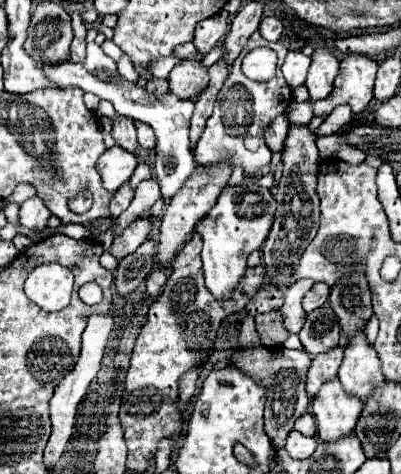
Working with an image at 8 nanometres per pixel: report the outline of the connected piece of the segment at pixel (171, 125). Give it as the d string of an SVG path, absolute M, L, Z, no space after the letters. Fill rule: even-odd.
M91 42L89 46L89 56L83 62L49 62L49 64L39 64L39 70L43 70L43 74L47 76L49 82L53 82L59 88L67 88L67 86L77 86L85 92L97 94L103 100L109 100L115 110L123 116L129 116L133 120L141 120L149 126L155 128L157 132L157 160L155 160L155 180L161 186L163 198L171 200L181 188L183 182L187 182L187 178L195 172L195 158L191 152L191 140L189 140L189 120L193 114L193 102L191 100L179 100L171 94L165 94L163 98L153 98L147 96L145 88L137 88L133 82L127 82L123 76L119 76L117 72L117 64L115 60L111 60L95 42Z

